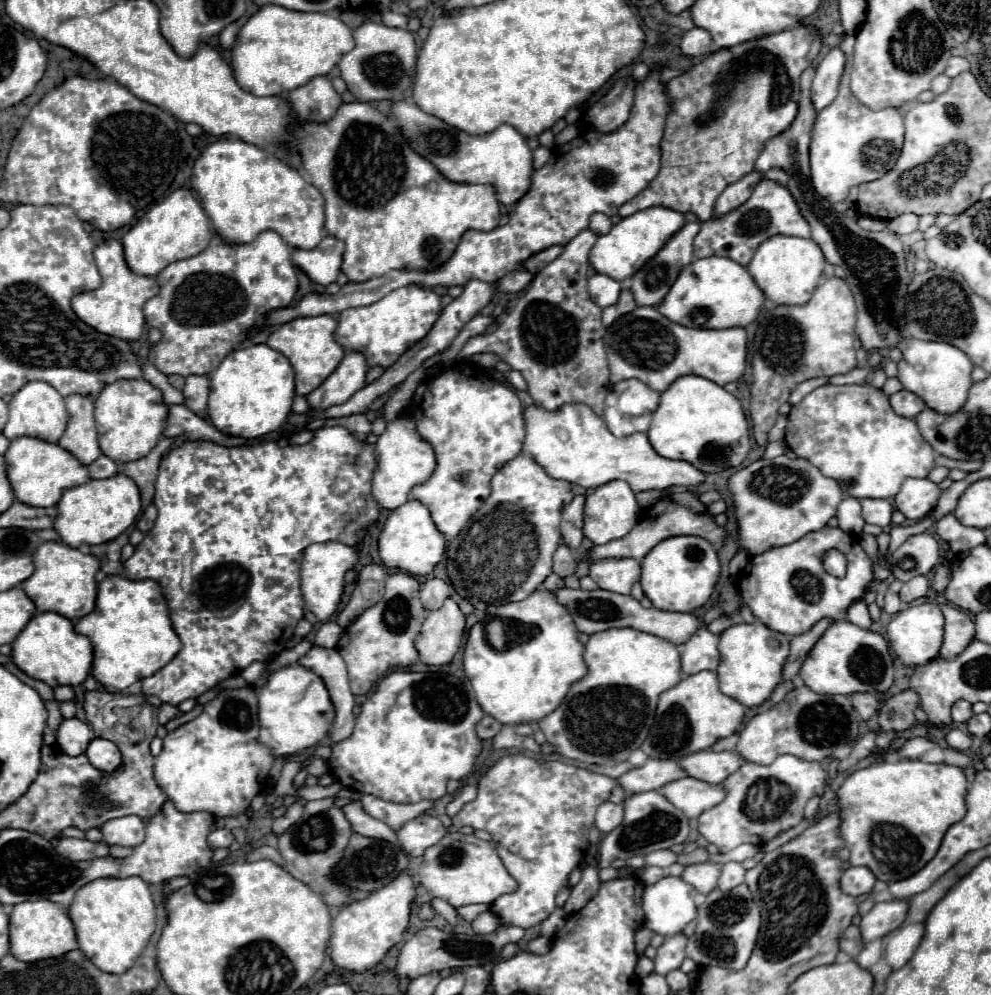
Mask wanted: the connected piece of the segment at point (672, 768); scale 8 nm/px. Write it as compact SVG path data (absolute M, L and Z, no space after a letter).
M649 758L645 766L633 768L619 776L619 786L623 790L635 790L635 792L647 792L647 790L659 790L661 786L685 778L683 770L679 770L679 764L675 760L657 760Z

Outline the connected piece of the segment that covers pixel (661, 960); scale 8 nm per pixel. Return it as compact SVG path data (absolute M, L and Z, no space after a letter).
M683 934L665 938L663 946L657 948L657 956L653 960L655 962L655 974L665 976L667 972L679 968L683 958L685 958L685 944L687 944L687 938Z

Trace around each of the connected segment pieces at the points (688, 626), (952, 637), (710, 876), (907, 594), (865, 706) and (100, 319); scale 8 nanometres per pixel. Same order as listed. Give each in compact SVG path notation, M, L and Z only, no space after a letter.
M561 588L555 594L559 602L563 602L569 608L579 632L585 632L585 634L595 634L609 628L635 628L635 630L665 638L673 644L685 644L701 626L705 626L703 618L699 618L697 614L677 614L677 612L665 612L657 608L643 608L633 596L623 596L607 590L587 592L587 590Z
M941 606L945 616L945 640L939 652L939 658L953 660L957 658L975 638L975 622L965 610L953 606Z
M705 862L705 864L685 866L681 878L687 884L691 884L699 894L709 894L717 886L717 880L719 880L719 864Z
M915 576L915 578L911 578L909 582L903 584L903 588L901 588L901 600L907 602L907 604L911 604L913 600L925 596L927 590L929 590L927 576Z
M853 694L851 696L853 708L857 710L857 714L861 716L861 720L869 720L875 712L877 712L877 698L873 694Z
M107 240L103 244L99 244L95 248L95 260L97 260L97 268L99 274L103 278L103 286L91 292L83 292L77 294L71 300L71 308L73 312L89 326L93 326L95 330L115 336L115 338L123 338L123 340L139 340L145 328L145 316L143 316L143 304L153 298L155 294L159 294L159 284L155 278L151 276L139 276L135 272L129 270L125 256L123 256L123 246L119 240Z

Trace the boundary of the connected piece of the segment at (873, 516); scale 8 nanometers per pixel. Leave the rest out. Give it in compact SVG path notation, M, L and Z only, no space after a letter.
M863 498L863 500L861 500L861 508L863 508L863 520L865 520L865 522L877 524L877 526L881 526L881 528L891 524L893 506L889 504L889 500Z

